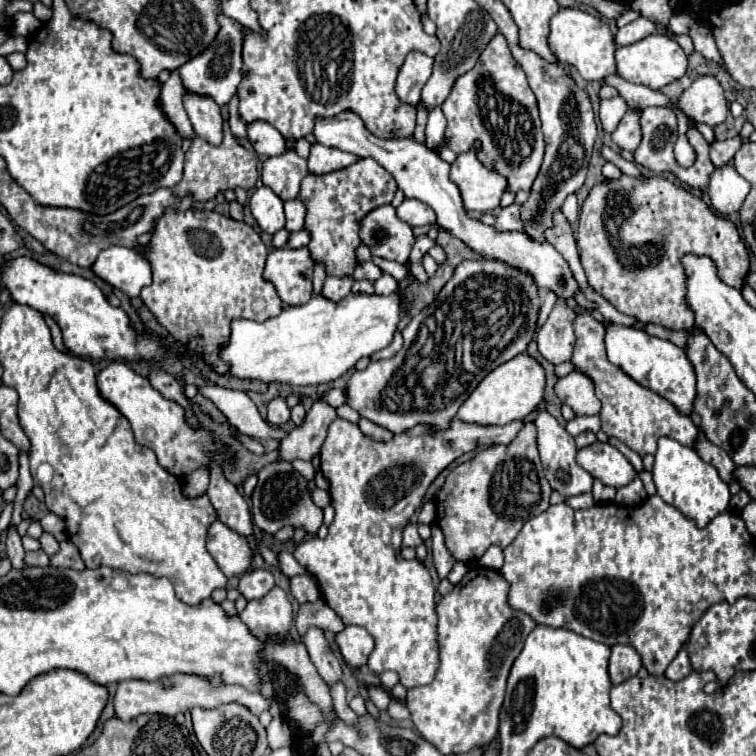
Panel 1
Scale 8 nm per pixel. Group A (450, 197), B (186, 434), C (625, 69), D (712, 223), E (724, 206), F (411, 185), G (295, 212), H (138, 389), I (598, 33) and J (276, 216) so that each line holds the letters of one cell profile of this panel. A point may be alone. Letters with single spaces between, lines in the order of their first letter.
A F
B H
C
D
E
G
I
J

